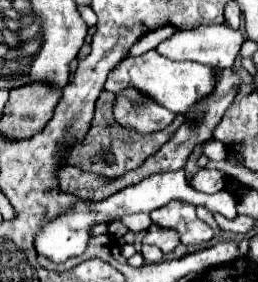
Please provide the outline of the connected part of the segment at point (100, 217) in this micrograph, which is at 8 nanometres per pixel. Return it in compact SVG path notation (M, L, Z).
M177 170L177 172L161 172L161 174L151 174L151 176L145 176L141 182L105 198L105 200L77 200L69 212L57 216L55 220L49 220L45 222L37 234L35 234L35 250L37 254L43 254L45 258L49 258L51 262L55 264L63 264L65 260L73 258L73 256L81 256L87 246L89 246L89 240L91 240L91 230L93 226L97 224L109 224L121 216L127 216L127 214L137 214L137 212L153 212L161 206L165 206L169 200L183 200L183 202L189 202L189 204L195 204L195 206L203 206L207 208L211 214L219 212L221 216L233 220L237 216L237 210L235 210L235 198L233 194L221 190L217 194L201 194L197 190L193 190L185 178L185 170Z

